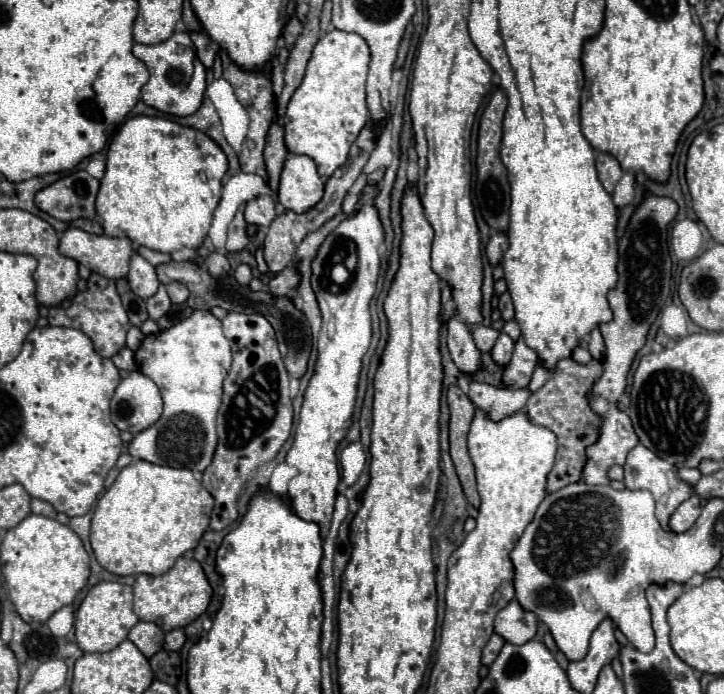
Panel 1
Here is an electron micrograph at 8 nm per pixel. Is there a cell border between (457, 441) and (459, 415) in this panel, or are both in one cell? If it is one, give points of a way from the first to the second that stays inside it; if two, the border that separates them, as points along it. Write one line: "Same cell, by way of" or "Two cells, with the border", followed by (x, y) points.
Same cell, by way of (457, 429)

